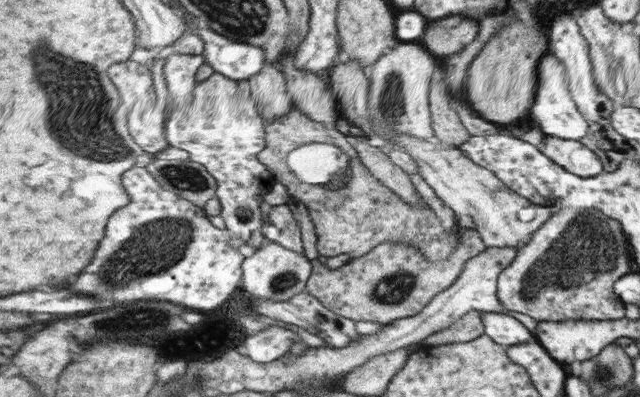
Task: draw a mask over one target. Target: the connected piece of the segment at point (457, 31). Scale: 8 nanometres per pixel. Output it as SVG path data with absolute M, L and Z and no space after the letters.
M463 18L451 28L443 28L438 23L439 20L427 21L425 30L422 31L423 44L435 55L445 56L459 52L476 37L478 31L478 23L469 18Z

